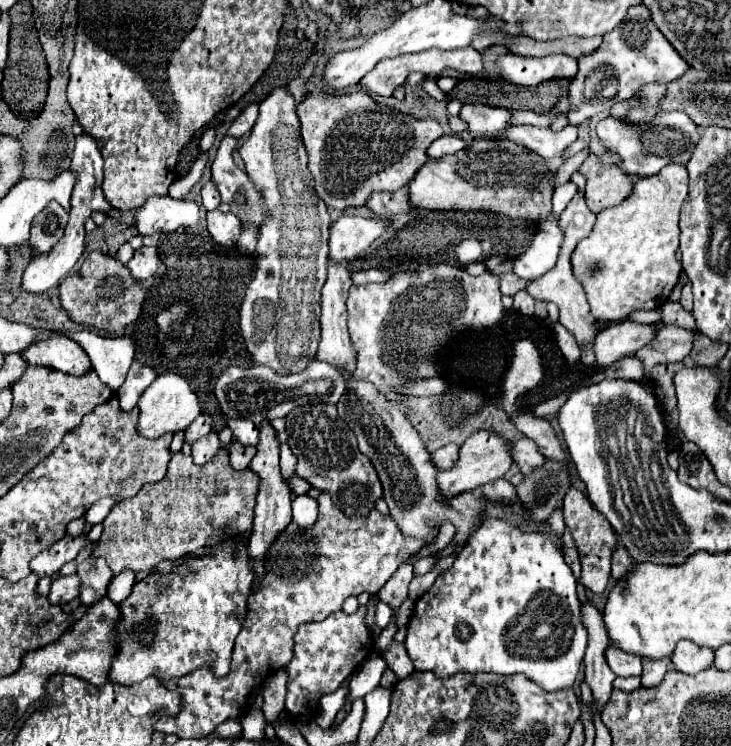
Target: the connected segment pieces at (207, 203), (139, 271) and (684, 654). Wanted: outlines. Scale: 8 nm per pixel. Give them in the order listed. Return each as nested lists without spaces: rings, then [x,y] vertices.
[[[206,182],[202,186],[202,206],[206,210],[216,210],[220,204],[220,194],[218,190],[214,190],[214,184],[212,182]]]
[[[142,246],[134,252],[132,260],[126,264],[132,272],[132,276],[136,280],[148,280],[148,276],[154,276],[156,270],[158,270],[158,264],[160,264],[160,258],[158,258],[158,252],[156,248],[152,246]]]
[[[686,640],[678,642],[678,646],[670,658],[672,658],[676,670],[690,674],[690,676],[714,666],[714,650],[708,650],[704,646],[696,646]]]

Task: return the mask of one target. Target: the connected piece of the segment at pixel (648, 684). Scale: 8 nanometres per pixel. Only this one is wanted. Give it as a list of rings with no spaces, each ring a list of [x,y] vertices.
[[[642,658],[644,670],[642,670],[642,686],[644,688],[652,688],[658,686],[658,682],[664,678],[664,674],[668,672],[668,664],[670,658],[662,658],[662,660],[650,660],[650,658]]]

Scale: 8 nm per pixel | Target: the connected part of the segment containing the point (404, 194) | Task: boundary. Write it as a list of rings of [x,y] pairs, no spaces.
[[[406,186],[396,190],[396,192],[376,192],[372,194],[372,198],[368,198],[368,202],[364,204],[372,214],[378,216],[394,216],[394,214],[402,214],[410,210],[408,204],[408,190]]]

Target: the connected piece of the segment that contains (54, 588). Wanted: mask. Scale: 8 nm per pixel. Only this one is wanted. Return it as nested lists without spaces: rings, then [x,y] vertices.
[[[76,574],[72,576],[62,576],[62,578],[56,578],[50,586],[50,594],[48,594],[48,600],[52,604],[66,604],[70,600],[74,600],[80,592],[80,580]]]

